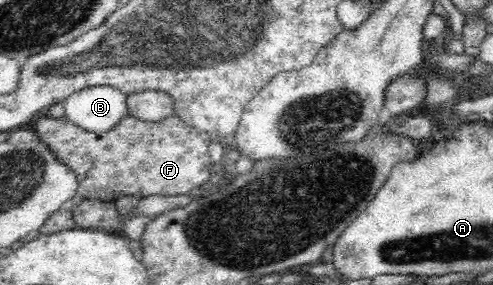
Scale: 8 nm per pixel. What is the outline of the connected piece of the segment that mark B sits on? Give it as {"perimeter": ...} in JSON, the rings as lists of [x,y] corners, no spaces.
{"perimeter":[[[108,85],[83,88],[65,98],[65,117],[90,132],[103,133],[128,116],[128,95]]]}

